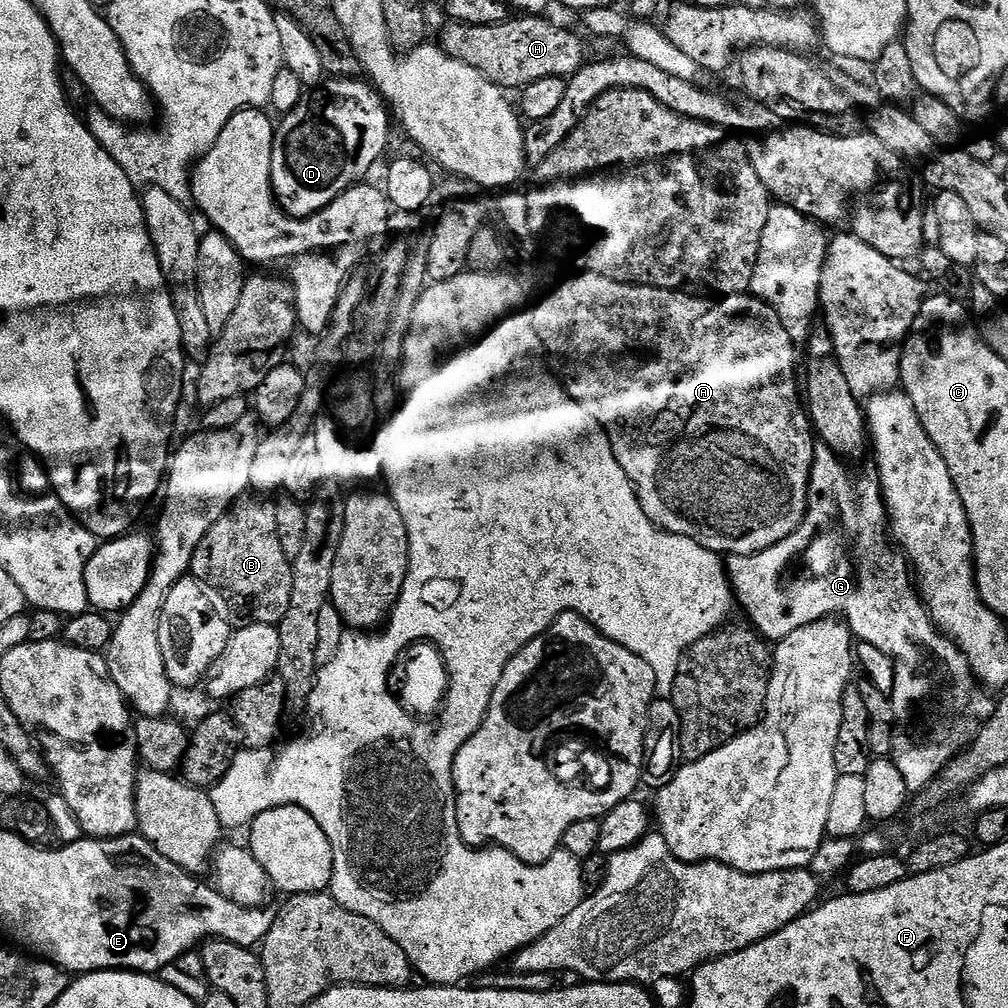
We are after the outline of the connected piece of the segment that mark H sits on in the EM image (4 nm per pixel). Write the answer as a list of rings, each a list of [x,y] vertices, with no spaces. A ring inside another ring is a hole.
[[[520,14],[494,26],[466,26],[448,22],[440,32],[438,44],[450,58],[476,68],[498,87],[523,90],[530,82],[538,82],[538,78],[571,78],[586,63],[585,37],[548,19]]]

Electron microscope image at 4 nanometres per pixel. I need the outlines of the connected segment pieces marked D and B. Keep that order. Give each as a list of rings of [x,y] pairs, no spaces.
[[[351,77],[327,79],[300,100],[294,110],[283,113],[284,121],[275,125],[276,137],[272,143],[272,189],[280,207],[289,216],[313,216],[330,206],[347,188],[361,183],[388,148],[388,116],[390,120],[389,105],[375,87]]]
[[[268,498],[248,499],[233,504],[222,519],[210,526],[206,538],[198,542],[190,572],[217,593],[233,596],[253,621],[276,626],[290,610],[292,561],[286,558],[278,538],[275,503]]]

